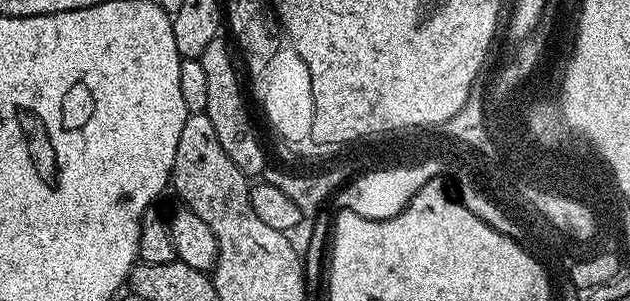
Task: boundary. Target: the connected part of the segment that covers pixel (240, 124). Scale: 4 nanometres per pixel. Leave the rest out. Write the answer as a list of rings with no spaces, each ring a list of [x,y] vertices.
[[[220,36],[214,38],[210,44],[205,47],[205,52],[199,57],[199,63],[205,68],[205,77],[207,78],[208,99],[206,114],[209,120],[213,120],[213,128],[217,132],[217,140],[221,140],[221,148],[241,168],[241,172],[248,176],[262,175],[269,165],[269,154],[259,143],[259,134],[257,130],[248,126],[248,118],[252,111],[247,108],[247,102],[243,99],[243,86],[239,83],[239,74],[235,71],[235,62],[231,59],[232,47],[227,47],[228,39]]]

